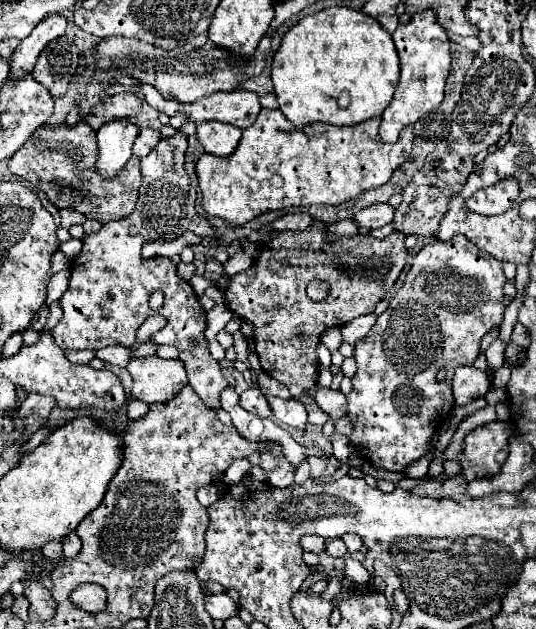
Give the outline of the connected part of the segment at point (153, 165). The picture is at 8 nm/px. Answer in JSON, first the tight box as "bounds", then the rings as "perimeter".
{"bounds":[51,131,229,409],"perimeter":[[[183,131],[175,133],[173,137],[161,139],[161,143],[151,151],[151,155],[141,159],[143,179],[133,213],[119,221],[103,225],[97,233],[89,233],[83,237],[81,253],[71,261],[73,267],[69,287],[59,299],[63,317],[51,331],[51,335],[63,351],[97,351],[107,345],[133,347],[137,341],[137,329],[149,315],[153,315],[153,309],[149,307],[149,295],[161,289],[165,297],[161,313],[163,317],[167,317],[167,325],[151,337],[151,343],[175,345],[181,353],[181,359],[185,361],[193,391],[207,407],[219,409],[219,395],[225,387],[229,387],[229,383],[223,377],[219,363],[209,353],[207,339],[203,335],[205,311],[199,303],[197,293],[187,281],[177,275],[173,261],[141,259],[141,247],[149,241],[171,241],[185,231],[193,231],[199,237],[215,237],[207,215],[199,207],[199,193],[191,185],[189,175],[185,171],[185,153],[187,135]]]}

